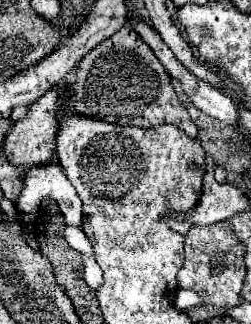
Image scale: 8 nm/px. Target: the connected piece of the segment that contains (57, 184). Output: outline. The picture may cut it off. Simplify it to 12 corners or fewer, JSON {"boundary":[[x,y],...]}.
{"boundary":[[58,164],[32,168],[16,200],[22,226],[50,196],[64,222],[82,228],[82,200]]}

